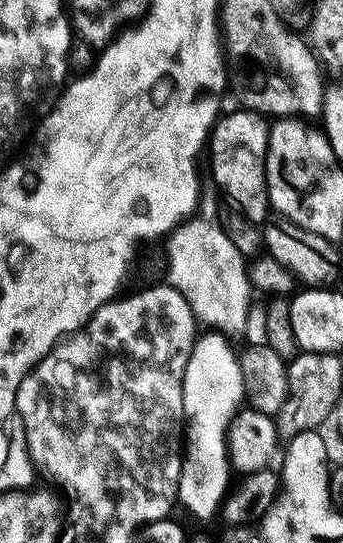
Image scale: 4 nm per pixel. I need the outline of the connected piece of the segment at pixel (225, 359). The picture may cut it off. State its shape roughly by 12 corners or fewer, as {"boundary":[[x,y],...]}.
{"boundary":[[224,334],[193,343],[183,384],[180,505],[209,514],[231,475],[244,397]]}

